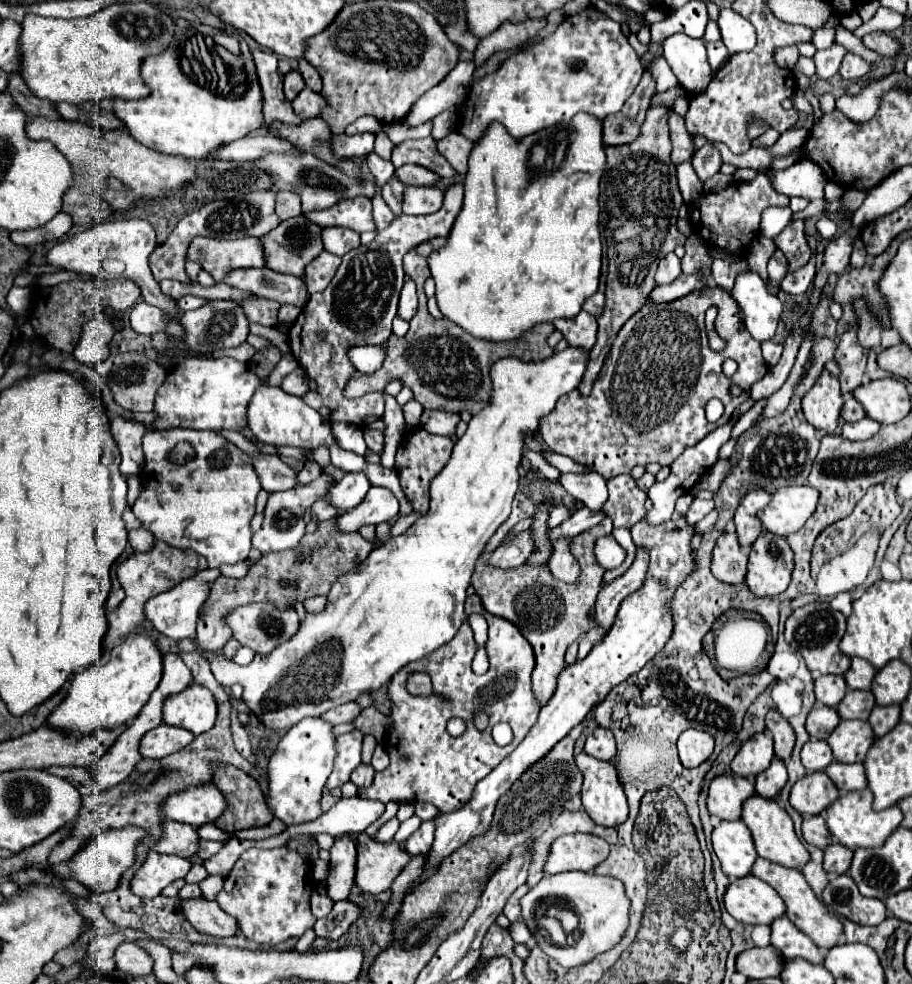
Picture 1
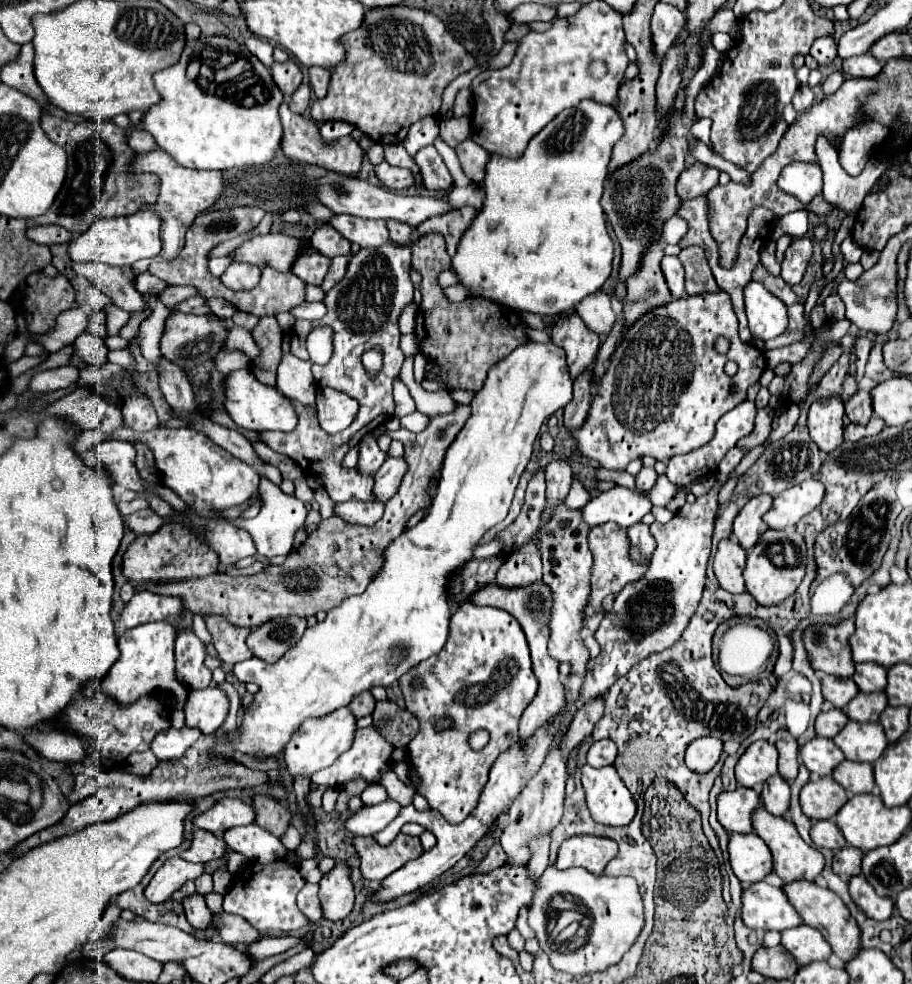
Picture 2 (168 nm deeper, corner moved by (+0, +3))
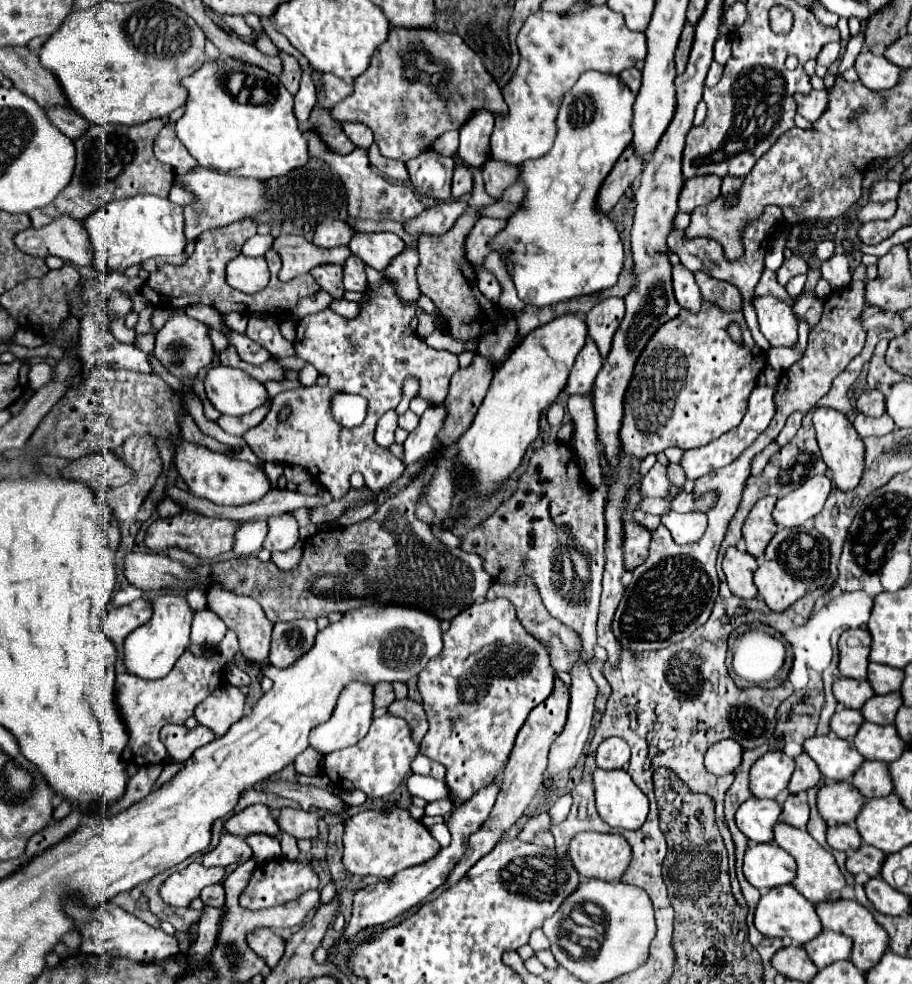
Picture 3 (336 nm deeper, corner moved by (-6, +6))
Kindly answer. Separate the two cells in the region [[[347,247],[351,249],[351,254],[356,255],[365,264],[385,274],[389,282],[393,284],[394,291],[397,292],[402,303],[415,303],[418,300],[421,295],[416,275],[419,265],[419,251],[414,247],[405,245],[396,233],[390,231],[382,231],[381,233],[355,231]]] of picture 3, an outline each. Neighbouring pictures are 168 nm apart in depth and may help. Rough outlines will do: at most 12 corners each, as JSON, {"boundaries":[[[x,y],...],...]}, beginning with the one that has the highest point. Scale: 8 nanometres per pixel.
{"boundaries":[[[355,231],[347,247],[384,273],[405,243],[396,233]],[[405,245],[384,272],[402,303],[421,295],[419,251]]]}

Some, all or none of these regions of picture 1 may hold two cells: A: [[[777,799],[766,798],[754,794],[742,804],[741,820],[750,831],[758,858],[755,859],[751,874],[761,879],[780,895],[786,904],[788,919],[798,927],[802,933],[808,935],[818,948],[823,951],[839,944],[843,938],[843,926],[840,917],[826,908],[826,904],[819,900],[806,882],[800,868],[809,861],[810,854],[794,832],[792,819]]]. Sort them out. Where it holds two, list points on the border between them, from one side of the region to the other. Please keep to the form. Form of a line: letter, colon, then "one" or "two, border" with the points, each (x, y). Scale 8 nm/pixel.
A: two, border (758, 856), (768, 858), (784, 866), (797, 867), (799, 869)

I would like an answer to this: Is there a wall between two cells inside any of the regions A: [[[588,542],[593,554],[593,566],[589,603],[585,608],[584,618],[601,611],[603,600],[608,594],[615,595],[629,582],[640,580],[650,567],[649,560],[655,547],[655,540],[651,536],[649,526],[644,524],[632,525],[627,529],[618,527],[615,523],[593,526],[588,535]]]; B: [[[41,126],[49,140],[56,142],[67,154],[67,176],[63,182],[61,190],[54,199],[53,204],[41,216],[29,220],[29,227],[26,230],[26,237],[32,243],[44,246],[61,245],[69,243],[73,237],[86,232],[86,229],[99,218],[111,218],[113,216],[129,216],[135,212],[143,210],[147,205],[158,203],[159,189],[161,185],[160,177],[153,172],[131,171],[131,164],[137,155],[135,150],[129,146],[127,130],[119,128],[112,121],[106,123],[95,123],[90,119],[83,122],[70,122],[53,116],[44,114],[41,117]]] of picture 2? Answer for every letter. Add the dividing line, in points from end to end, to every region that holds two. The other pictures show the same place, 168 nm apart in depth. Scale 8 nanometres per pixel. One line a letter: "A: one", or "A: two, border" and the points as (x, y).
A: two, border (627, 529), (626, 534), (630, 543), (631, 556), (635, 560), (644, 559), (648, 561)
B: two, border (29, 227), (54, 224), (65, 228), (73, 236)

